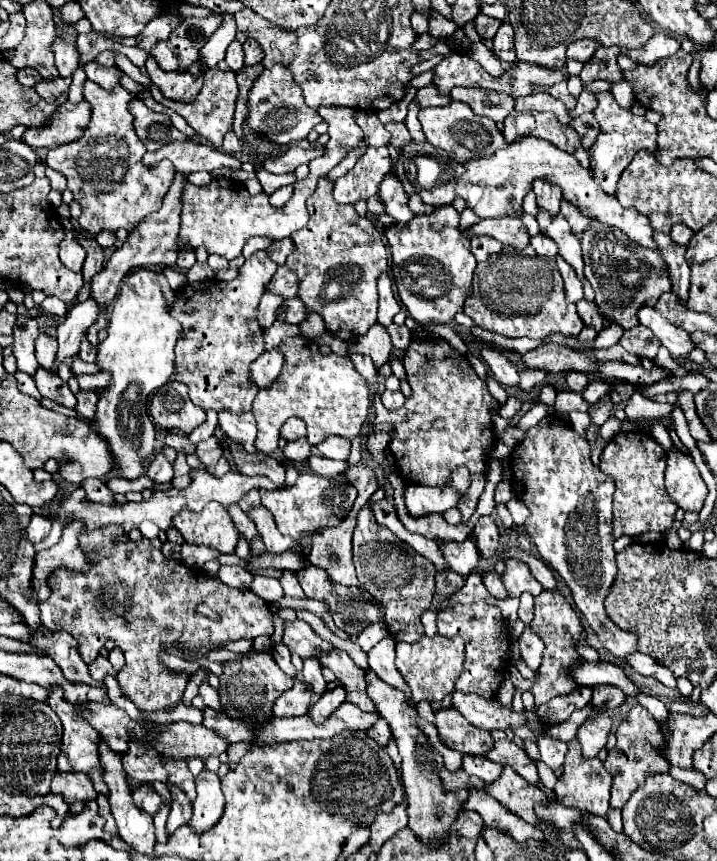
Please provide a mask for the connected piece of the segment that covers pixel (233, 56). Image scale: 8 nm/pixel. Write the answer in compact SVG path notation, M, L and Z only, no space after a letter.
M237 40L229 44L225 62L227 62L229 70L233 70L233 72L239 72L243 68L243 48L241 48L241 44Z

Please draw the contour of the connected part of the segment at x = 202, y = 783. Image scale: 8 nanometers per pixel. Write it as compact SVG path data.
M203 770L195 778L195 786L197 786L197 800L193 802L193 818L189 820L189 828L195 834L201 834L219 822L225 798L219 786L219 776L215 772Z

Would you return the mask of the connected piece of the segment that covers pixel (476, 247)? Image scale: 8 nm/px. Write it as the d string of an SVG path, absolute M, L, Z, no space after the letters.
M473 236L471 238L471 252L477 262L485 262L491 254L497 254L501 250L501 242L493 236Z

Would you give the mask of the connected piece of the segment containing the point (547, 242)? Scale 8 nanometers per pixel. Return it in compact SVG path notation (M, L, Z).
M543 234L533 236L531 246L539 256L545 256L545 258L555 258L557 256L557 244L551 238L545 238Z

